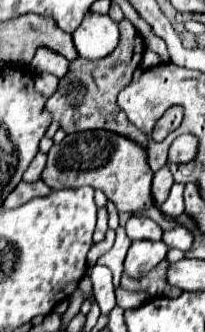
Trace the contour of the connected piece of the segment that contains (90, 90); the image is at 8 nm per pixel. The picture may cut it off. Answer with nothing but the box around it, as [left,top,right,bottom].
[46,19,146,145]

